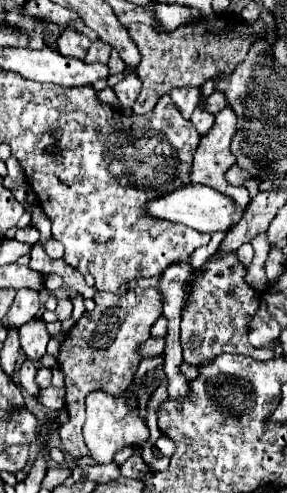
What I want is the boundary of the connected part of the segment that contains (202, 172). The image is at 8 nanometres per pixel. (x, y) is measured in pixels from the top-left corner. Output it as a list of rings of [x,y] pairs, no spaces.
[[[228,106],[226,110],[220,110],[216,114],[214,126],[208,130],[208,134],[204,134],[200,138],[198,150],[194,154],[194,164],[192,164],[192,182],[194,184],[206,184],[206,186],[212,186],[214,190],[220,190],[222,194],[234,198],[238,208],[242,208],[242,206],[246,206],[250,202],[248,190],[246,188],[238,188],[238,186],[230,186],[230,184],[224,182],[224,172],[230,168],[230,164],[236,162],[236,156],[230,152],[230,142],[234,138],[234,130],[236,130],[236,114]]]

